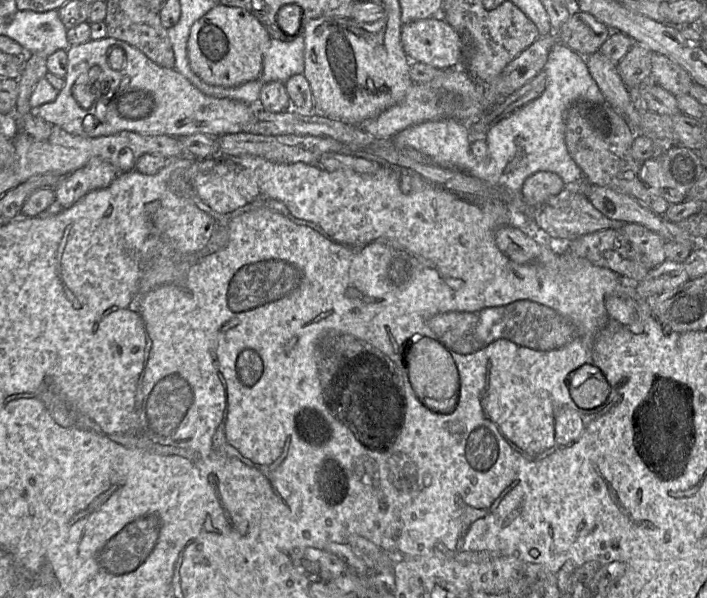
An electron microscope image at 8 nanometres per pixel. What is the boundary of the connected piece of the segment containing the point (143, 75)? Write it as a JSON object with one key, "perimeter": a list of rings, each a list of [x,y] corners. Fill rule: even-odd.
{"perimeter":[[[109,36],[93,40],[92,38],[79,45],[70,45],[67,51],[67,73],[64,79],[63,88],[58,91],[57,98],[53,102],[45,103],[34,110],[35,114],[50,123],[59,126],[64,131],[77,136],[96,138],[132,131],[143,135],[170,135],[177,137],[187,136],[196,133],[203,133],[219,137],[231,133],[243,132],[245,127],[253,120],[258,107],[242,101],[229,98],[216,98],[205,95],[195,87],[186,77],[175,68],[165,68],[150,60],[139,49],[131,46],[125,41],[111,38]],[[114,47],[120,47],[125,52],[125,66],[119,70],[113,69],[108,63],[108,52]],[[93,66],[99,66],[101,73],[95,82],[94,104],[83,109],[72,95],[72,87],[76,79]],[[102,82],[109,84],[106,94],[102,94],[100,85]]]}

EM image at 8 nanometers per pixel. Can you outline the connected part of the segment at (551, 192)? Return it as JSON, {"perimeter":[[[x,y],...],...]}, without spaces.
{"perimeter":[[[539,171],[529,176],[523,183],[522,196],[525,203],[535,206],[559,194],[565,183],[556,173]]]}

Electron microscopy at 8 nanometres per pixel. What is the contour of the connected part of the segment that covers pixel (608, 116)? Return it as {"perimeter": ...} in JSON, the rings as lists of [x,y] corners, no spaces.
{"perimeter":[[[578,99],[567,106],[564,121],[567,150],[582,170],[587,182],[632,196],[654,213],[665,214],[671,206],[670,203],[652,194],[640,179],[643,163],[632,155],[635,132],[624,116],[613,110],[606,102],[600,104],[587,99]]]}

